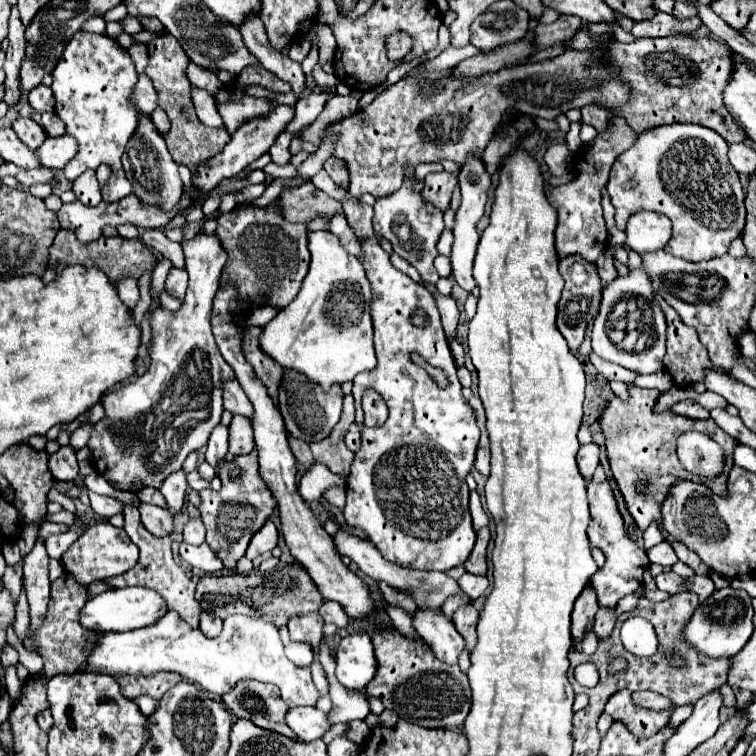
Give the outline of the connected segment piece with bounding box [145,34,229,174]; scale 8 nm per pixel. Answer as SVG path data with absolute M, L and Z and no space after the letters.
M163 34L157 40L149 42L149 54L151 62L145 70L145 74L153 80L157 92L159 92L159 106L167 112L171 128L167 134L163 134L163 140L167 142L167 148L177 164L183 164L191 170L191 174L199 172L199 164L207 162L215 154L219 154L225 146L227 132L223 128L207 128L199 122L195 114L195 106L191 102L191 84L186 75L186 68L190 63L188 56L179 42L171 34Z

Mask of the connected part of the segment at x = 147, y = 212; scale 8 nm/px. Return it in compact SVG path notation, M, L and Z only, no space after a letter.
M133 194L121 198L119 202L101 202L99 206L85 206L83 202L71 202L71 204L63 204L63 208L59 210L59 224L61 228L73 230L75 236L79 238L79 242L93 242L95 238L99 238L103 234L105 226L121 226L121 224L133 224L137 228L163 228L167 226L167 222L173 218L173 214L163 214L163 210L155 208L147 208L139 202L139 198L135 198Z

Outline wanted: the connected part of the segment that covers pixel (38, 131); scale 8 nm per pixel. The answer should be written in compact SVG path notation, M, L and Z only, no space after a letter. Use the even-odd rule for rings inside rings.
M17 118L17 120L13 122L13 130L15 130L15 134L19 136L19 140L21 140L27 148L31 148L31 150L39 148L41 142L43 142L43 138L47 138L45 128L43 128L41 124L37 124L33 118Z

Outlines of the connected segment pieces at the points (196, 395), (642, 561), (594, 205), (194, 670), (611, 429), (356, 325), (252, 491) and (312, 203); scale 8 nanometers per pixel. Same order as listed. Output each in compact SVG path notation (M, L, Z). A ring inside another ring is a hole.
M215 234L183 242L183 252L189 286L181 308L177 312L147 310L153 334L151 364L135 382L103 396L105 418L95 424L89 438L95 470L121 490L129 490L135 480L159 488L171 472L183 466L191 450L205 446L223 414L223 384L235 378L211 332L213 298L227 254L223 254Z
M609 480L599 482L599 484L589 484L587 496L589 496L589 510L591 510L591 522L587 528L587 536L589 536L591 546L597 546L607 558L605 566L593 574L591 584L597 590L599 606L613 608L619 602L619 598L635 592L643 584L643 572L649 566L649 558L645 550L637 546L633 538L629 538Z
M611 118L611 124L607 130L599 132L593 142L583 144L579 154L575 154L573 160L573 180L567 184L561 184L549 194L549 202L557 208L557 230L555 230L555 244L559 256L567 254L583 254L583 258L589 258L589 262L597 262L597 258L605 252L607 248L607 228L603 220L603 208L601 208L601 188L607 186L609 170L615 158L623 152L629 150L631 144L637 140L637 132L627 124L627 120L621 118Z
M167 612L155 624L129 630L99 634L91 654L85 660L85 670L101 670L109 674L127 676L151 676L157 672L177 672L183 680L201 686L213 694L223 694L241 678L253 678L259 682L271 682L279 686L281 698L287 706L315 706L319 694L311 680L309 668L299 668L283 654L283 642L279 630L263 620L249 616L227 616L223 620L223 632L209 640L201 630L193 630L175 612Z
M629 386L629 402L621 402L613 398L611 404L601 414L599 422L605 434L607 456L611 462L611 472L625 496L627 508L637 522L639 530L645 530L651 520L661 522L659 506L667 496L671 484L681 478L681 468L669 468L669 458L677 458L675 446L677 438L687 430L699 430L713 438L725 452L725 466L733 464L733 444L737 444L727 432L723 432L713 418L709 420L693 420L685 416L677 416L671 410L663 414L653 414L653 404L659 396L657 390L647 390L639 386Z
M317 230L307 234L309 252L311 252L311 266L303 280L303 286L295 300L281 308L271 322L261 328L259 346L261 350L273 358L283 370L293 370L305 374L311 382L319 384L323 392L329 392L333 384L351 382L357 374L373 370L375 360L375 346L373 346L373 326L371 326L371 300L373 292L365 274L363 264L349 256L341 244L341 238L329 230Z
M251 450L249 454L225 460L223 466L219 466L217 476L221 478L223 488L219 492L201 490L199 512L201 512L201 520L205 524L205 530L207 530L207 544L221 558L225 570L233 572L239 558L245 556L251 536L263 526L263 522L277 508L277 500L275 500L273 492L269 490L267 482L259 474L257 450ZM233 470L239 472L239 478L229 476Z
M311 182L301 184L293 190L287 190L279 196L283 216L289 222L309 224L315 218L333 218L337 212L343 212L339 200L327 196L323 190L315 188Z

